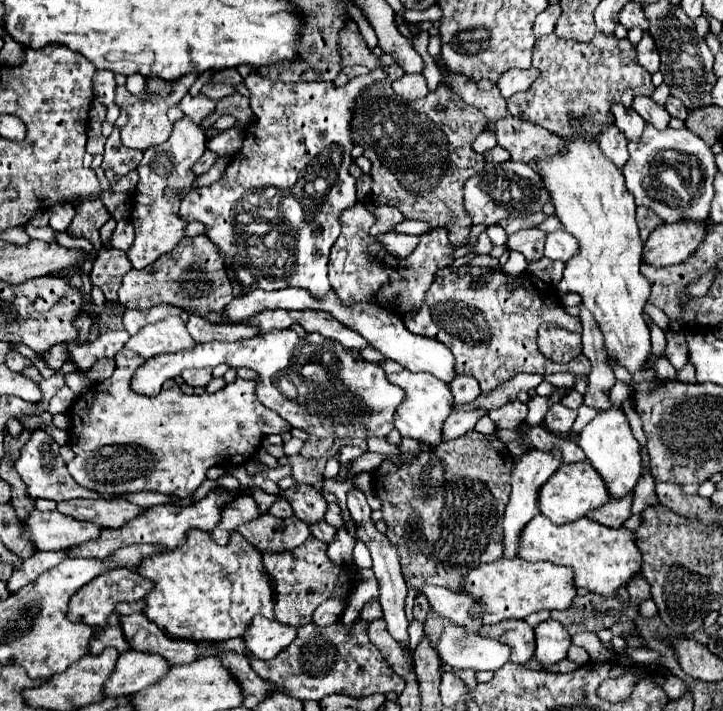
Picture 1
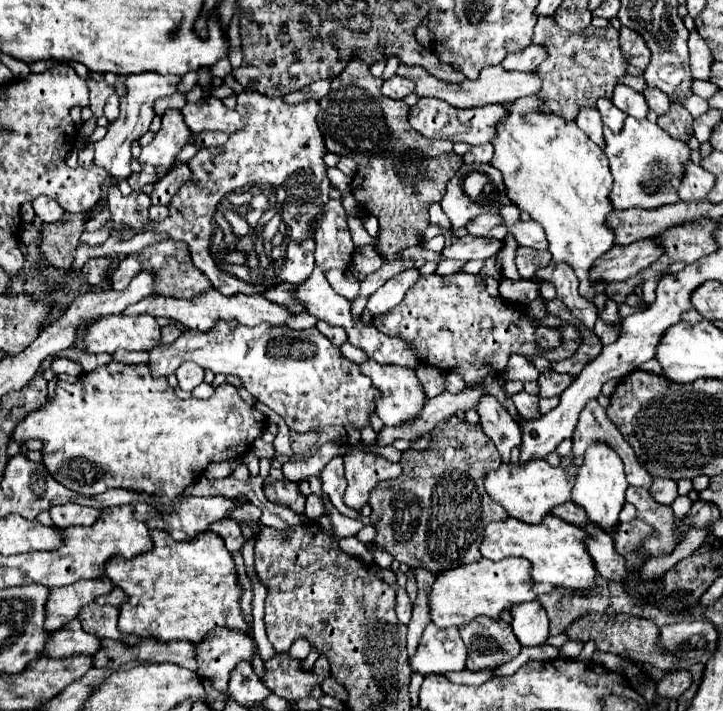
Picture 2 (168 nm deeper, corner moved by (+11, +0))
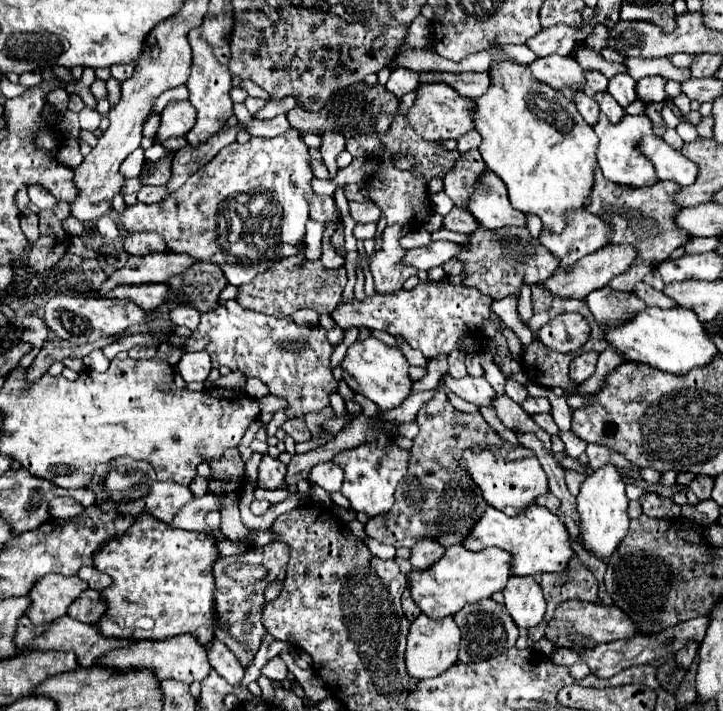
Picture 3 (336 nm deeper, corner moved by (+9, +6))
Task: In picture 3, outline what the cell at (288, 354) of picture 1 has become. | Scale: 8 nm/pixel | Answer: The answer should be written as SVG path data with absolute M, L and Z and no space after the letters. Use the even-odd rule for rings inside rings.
M230 299L218 309L202 315L200 327L192 333L190 341L178 335L170 335L170 339L180 341L164 341L160 343L158 351L170 365L176 365L188 345L190 351L206 349L216 369L226 365L232 371L238 369L250 377L258 377L270 387L272 395L284 397L288 401L290 417L300 417L310 411L324 409L330 403L330 391L336 389L336 379L330 369L330 355L334 347L328 343L324 333L326 331L322 327L300 327L290 317L274 319L270 315L246 311L234 299Z

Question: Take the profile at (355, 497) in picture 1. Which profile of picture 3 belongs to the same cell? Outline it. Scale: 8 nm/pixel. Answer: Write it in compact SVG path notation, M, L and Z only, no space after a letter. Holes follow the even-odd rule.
M332 461L314 465L312 471L310 471L310 477L308 477L310 483L320 485L326 491L340 491L342 479L344 479L342 469L338 469L338 465L334 465Z

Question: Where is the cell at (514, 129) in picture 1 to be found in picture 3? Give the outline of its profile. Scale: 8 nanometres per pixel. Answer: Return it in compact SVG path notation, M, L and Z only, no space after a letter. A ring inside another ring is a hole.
M430 83L420 85L416 91L416 101L406 113L406 119L410 127L426 141L444 141L444 139L458 139L462 131L474 129L474 123L470 123L470 107L474 107L474 101L460 97L450 85L446 83Z

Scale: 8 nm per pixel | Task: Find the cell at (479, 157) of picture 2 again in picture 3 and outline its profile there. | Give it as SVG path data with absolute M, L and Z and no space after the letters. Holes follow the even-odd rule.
M470 129L470 131L466 131L464 135L460 135L460 137L458 137L458 151L460 151L460 153L466 153L466 151L470 151L470 149L478 147L478 143L480 143L480 141L482 141L482 137L478 135L478 131Z

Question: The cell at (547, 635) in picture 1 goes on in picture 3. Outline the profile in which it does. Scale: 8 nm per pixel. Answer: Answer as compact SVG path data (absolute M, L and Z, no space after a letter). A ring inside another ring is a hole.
M510 577L502 589L506 597L506 611L520 629L534 627L542 621L546 601L534 577Z

